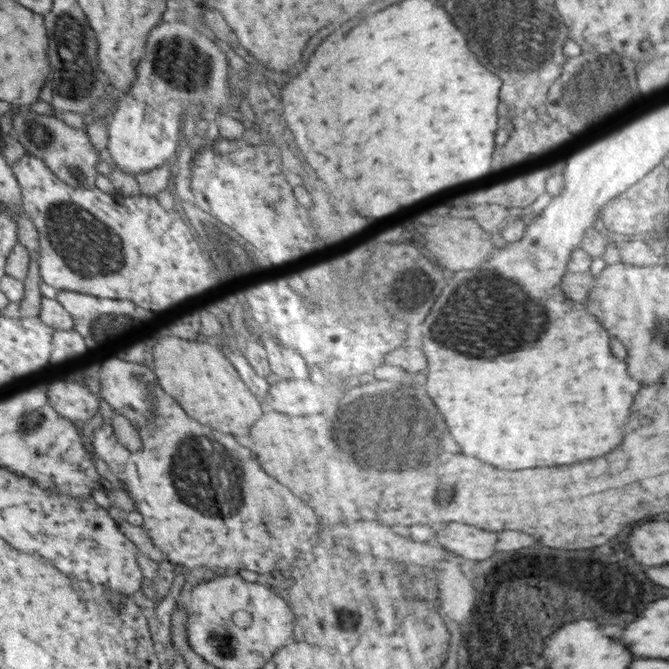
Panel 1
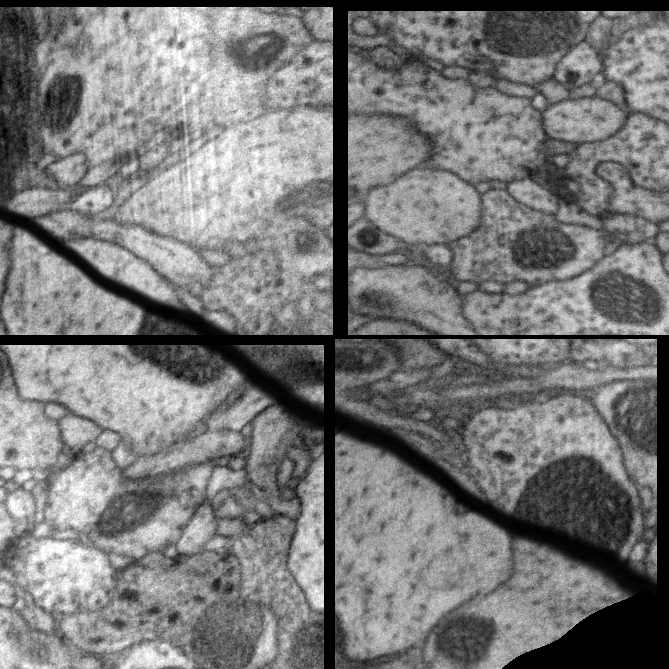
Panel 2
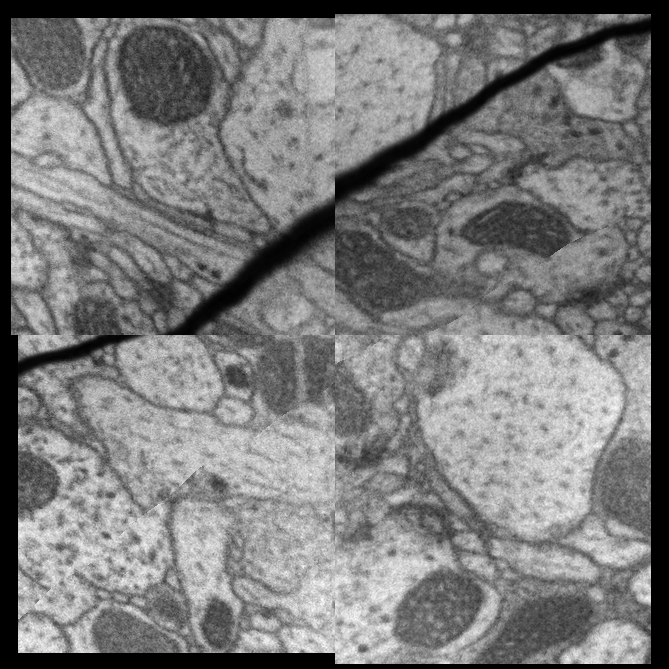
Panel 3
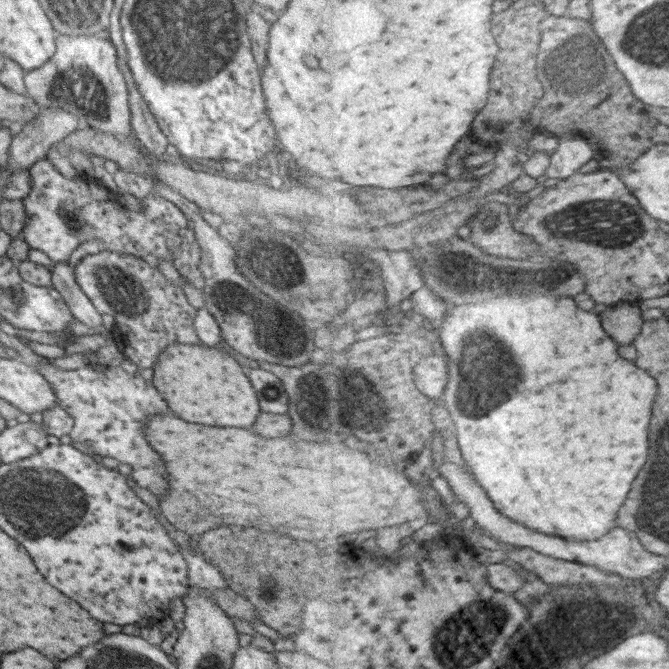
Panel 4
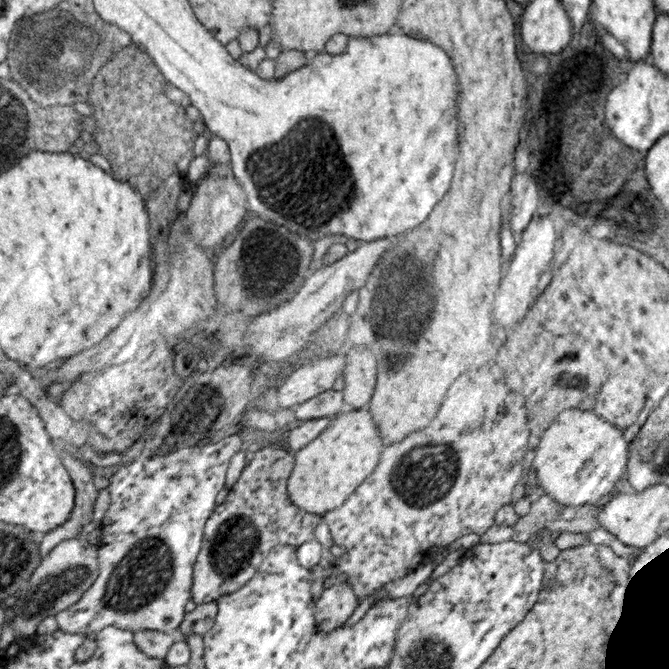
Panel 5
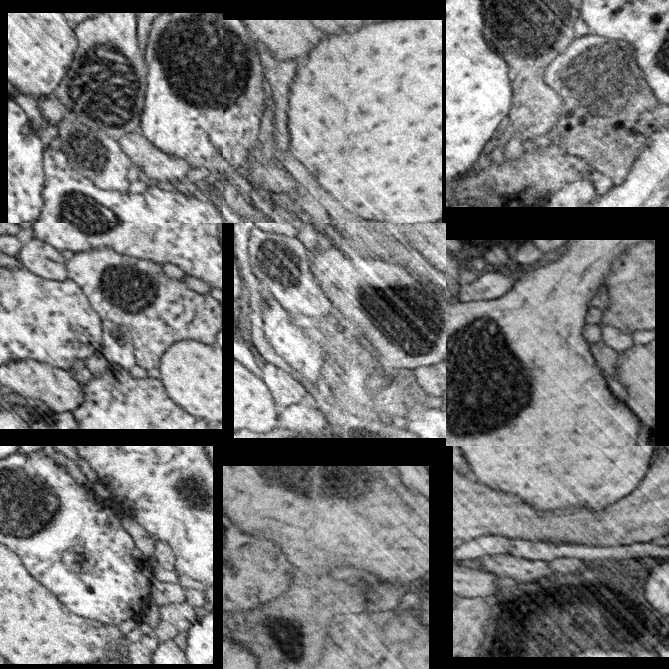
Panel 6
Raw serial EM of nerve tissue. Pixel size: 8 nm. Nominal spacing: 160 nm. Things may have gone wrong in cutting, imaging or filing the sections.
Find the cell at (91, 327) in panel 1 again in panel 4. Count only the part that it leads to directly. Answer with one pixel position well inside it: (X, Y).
(151, 313)

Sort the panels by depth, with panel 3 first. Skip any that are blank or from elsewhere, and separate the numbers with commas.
3, 4, 2, 6, 5, 1

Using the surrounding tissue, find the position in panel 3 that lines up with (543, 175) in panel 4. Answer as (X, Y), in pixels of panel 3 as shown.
(470, 181)

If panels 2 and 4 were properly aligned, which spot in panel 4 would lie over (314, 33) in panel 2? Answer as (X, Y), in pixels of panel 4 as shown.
(223, 581)

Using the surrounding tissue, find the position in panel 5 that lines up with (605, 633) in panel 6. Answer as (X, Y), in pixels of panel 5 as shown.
(600, 95)

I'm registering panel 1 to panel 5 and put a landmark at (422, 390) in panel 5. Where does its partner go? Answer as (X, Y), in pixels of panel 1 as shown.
(285, 463)

